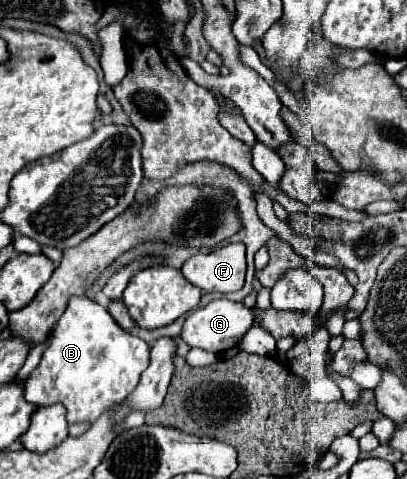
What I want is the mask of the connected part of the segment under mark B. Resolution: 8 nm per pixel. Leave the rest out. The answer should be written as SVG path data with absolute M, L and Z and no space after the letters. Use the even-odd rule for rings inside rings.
M73 296L67 302L67 308L55 328L49 334L49 344L43 350L39 366L29 374L27 382L23 384L25 400L35 406L49 406L49 404L63 404L67 408L67 422L95 422L103 412L117 406L125 396L129 396L141 372L149 366L149 346L139 336L123 330L111 314L87 296Z

